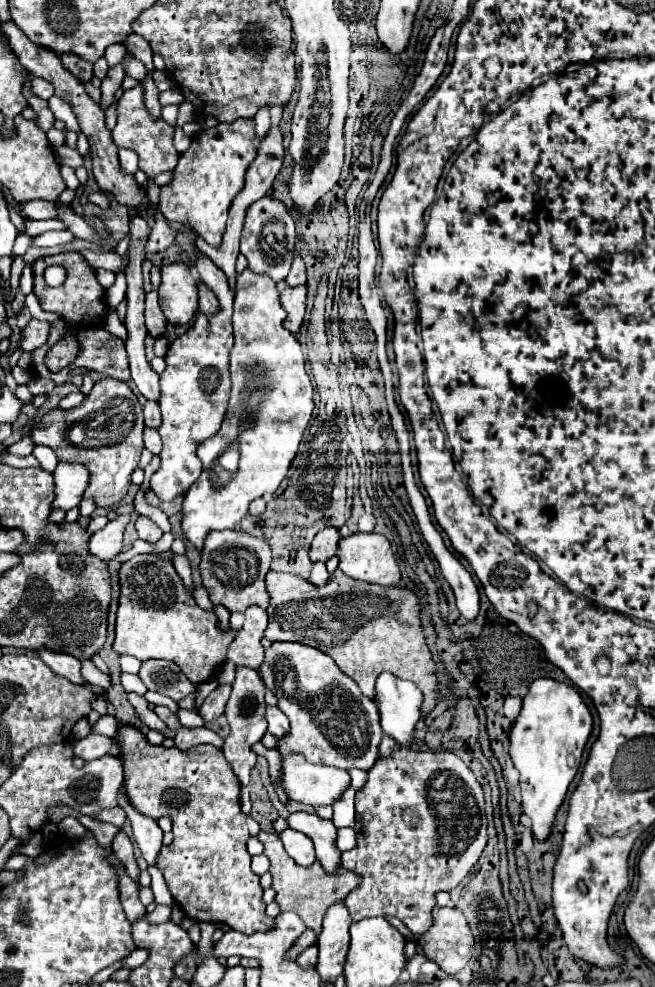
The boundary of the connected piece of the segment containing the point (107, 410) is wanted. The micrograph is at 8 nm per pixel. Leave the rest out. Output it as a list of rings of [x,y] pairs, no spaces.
[[[103,378],[93,386],[91,394],[85,398],[81,406],[71,410],[61,410],[61,408],[49,410],[41,418],[41,424],[31,430],[31,440],[33,444],[49,446],[61,462],[83,464],[89,470],[89,484],[85,488],[83,498],[93,500],[97,508],[111,508],[113,504],[125,498],[127,488],[131,484],[131,474],[137,468],[137,462],[143,450],[143,410],[137,396],[131,392],[131,388],[125,382]]]

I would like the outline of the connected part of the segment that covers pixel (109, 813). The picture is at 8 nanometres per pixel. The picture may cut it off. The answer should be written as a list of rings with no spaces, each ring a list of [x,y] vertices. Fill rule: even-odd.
[[[115,806],[113,810],[101,810],[101,814],[97,816],[97,820],[101,820],[101,822],[111,822],[111,824],[115,824],[117,828],[121,828],[121,824],[125,822],[125,812],[123,812],[121,806]]]

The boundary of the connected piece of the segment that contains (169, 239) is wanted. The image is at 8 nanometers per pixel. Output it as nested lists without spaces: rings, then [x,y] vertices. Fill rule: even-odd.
[[[155,224],[146,244],[147,254],[153,256],[153,254],[157,254],[157,252],[167,250],[167,248],[173,244],[173,238],[175,238],[175,232],[173,232],[169,226]]]

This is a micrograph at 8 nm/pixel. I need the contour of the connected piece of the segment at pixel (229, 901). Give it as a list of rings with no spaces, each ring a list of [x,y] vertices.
[[[121,722],[117,726],[113,742],[119,746],[117,758],[123,762],[123,790],[129,804],[143,816],[149,816],[153,820],[169,816],[173,822],[175,838],[157,856],[157,868],[163,872],[169,892],[173,894],[181,910],[197,922],[221,922],[243,934],[269,930],[269,926],[273,926],[273,918],[265,916],[265,904],[261,900],[263,888],[259,886],[259,876],[251,870],[251,856],[247,852],[247,816],[239,808],[241,784],[233,774],[231,764],[225,760],[223,750],[211,744],[199,744],[191,750],[155,746],[147,742],[145,734],[137,726]]]

